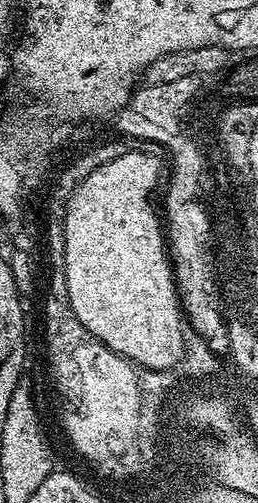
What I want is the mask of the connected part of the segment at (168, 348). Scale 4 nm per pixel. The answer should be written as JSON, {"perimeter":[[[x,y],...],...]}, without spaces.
{"perimeter":[[[128,149],[121,156],[117,156],[117,160],[109,160],[107,164],[91,170],[89,175],[92,178],[86,178],[84,181],[83,191],[75,196],[73,208],[67,210],[63,225],[65,228],[65,276],[67,277],[68,296],[72,311],[79,320],[85,323],[85,328],[98,332],[102,338],[107,338],[108,344],[115,346],[121,357],[136,361],[149,370],[174,370],[184,354],[185,315],[181,309],[179,292],[176,290],[172,263],[170,261],[167,263],[169,254],[165,249],[165,234],[163,230],[163,234],[159,231],[159,222],[155,219],[154,208],[151,207],[151,189],[159,182],[159,158],[155,154],[146,154],[143,150]]]}

